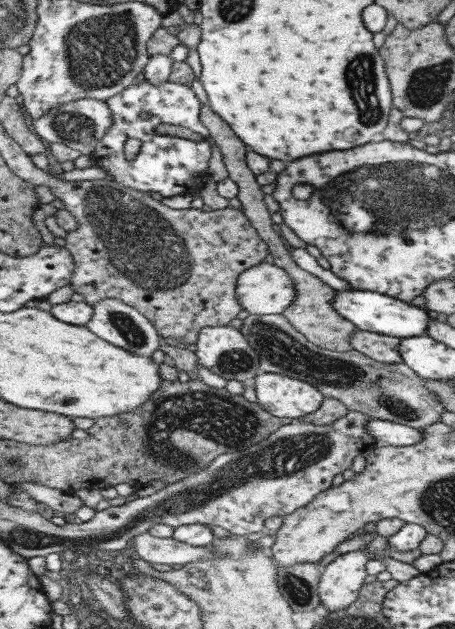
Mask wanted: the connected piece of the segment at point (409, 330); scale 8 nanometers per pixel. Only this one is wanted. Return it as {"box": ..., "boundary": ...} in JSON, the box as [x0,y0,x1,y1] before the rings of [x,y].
{"box":[335,289,431,339],"boundary":[[[354,289],[354,291],[338,291],[335,297],[335,308],[337,312],[349,319],[349,321],[357,324],[357,329],[369,331],[379,335],[387,335],[389,337],[405,339],[405,337],[419,337],[425,335],[427,329],[427,319],[431,318],[431,314],[424,308],[419,308],[393,299],[392,296],[383,295],[376,291],[363,291]]]}

